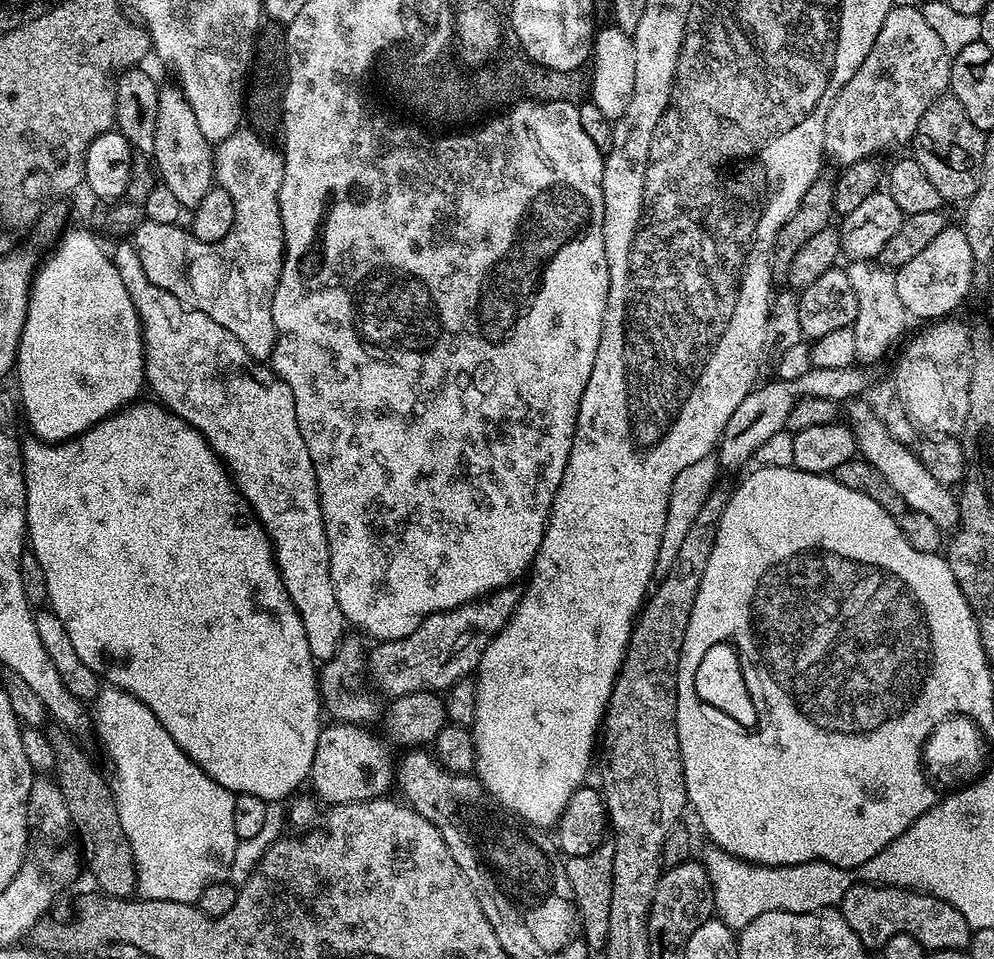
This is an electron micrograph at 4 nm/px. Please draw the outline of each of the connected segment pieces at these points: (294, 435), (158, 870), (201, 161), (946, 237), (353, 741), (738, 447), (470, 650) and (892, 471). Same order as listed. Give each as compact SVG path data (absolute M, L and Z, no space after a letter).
M121 239L117 244L120 245L110 252L112 265L122 277L122 286L126 286L134 302L134 310L138 310L138 318L144 325L144 378L147 387L150 392L152 388L156 395L153 397L172 415L197 428L224 461L236 491L244 497L244 503L251 508L252 515L268 535L286 594L290 594L290 602L294 602L298 618L302 618L302 630L306 630L306 642L310 642L312 659L317 662L329 660L346 639L346 621L330 578L328 543L314 462L310 458L310 450L306 450L306 442L296 421L294 394L290 386L286 386L286 382L267 363L255 360L246 346L242 346L242 342L226 330L226 326L185 306L174 298L174 294L154 286L154 282L146 278L146 270L142 270L138 250L131 239Z
M104 686L94 701L96 736L112 759L110 783L116 799L118 818L128 839L136 863L136 892L146 900L165 900L196 904L206 886L221 883L227 877L237 844L234 834L234 802L236 796L214 778L210 778L166 734L166 726L141 700L120 688Z
M179 86L171 87L161 87L158 91L158 122L154 128L154 150L150 156L151 159L156 159L156 168L160 171L159 179L178 198L181 209L191 210L214 187L214 148L198 127L198 118L194 118L194 110L190 110L190 102L186 102L184 91Z
M949 226L921 250L906 266L895 269L898 282L898 295L902 298L902 306L906 306L909 317L936 322L948 318L952 312L968 296L968 291L974 288L974 265L970 246L966 242L963 227Z
M332 722L329 725L329 728L328 725L321 727L318 746L314 750L311 791L328 806L381 799L387 793L384 791L393 787L394 764L388 761L387 750L380 748L379 738L371 736L369 729L359 724Z
M838 366L838 370L812 367L799 378L789 380L773 378L769 384L761 383L753 388L750 394L746 394L746 398L742 398L738 410L730 414L730 422L726 422L726 430L722 430L720 435L720 443L717 444L714 455L720 461L721 469L740 468L747 460L751 461L756 455L758 446L765 444L773 434L787 429L790 410L794 410L794 406L800 400L826 398L837 402L848 402L859 397L863 393L860 391L868 384L868 376L863 371L867 372L860 366L850 368Z
M509 586L499 588L488 596L481 596L478 600L471 600L469 604L458 606L454 610L446 610L438 614L430 614L414 630L414 634L406 634L406 638L386 640L375 645L376 649L369 651L366 656L366 672L372 680L388 695L388 698L409 696L415 692L435 692L447 690L459 680L471 677L480 667L480 659L490 646L490 642L503 630L506 622L516 613L520 604L522 592L519 587Z
M864 398L853 399L847 408L847 419L856 435L859 455L867 464L874 466L874 470L878 470L878 474L882 474L882 478L886 478L886 482L894 486L894 490L898 490L902 502L906 502L908 511L927 514L934 521L934 526L938 526L945 534L959 528L960 502L957 493L951 487L938 482L929 470L926 470L919 455L911 447L892 437L890 430L886 430L883 415L877 409L875 412Z

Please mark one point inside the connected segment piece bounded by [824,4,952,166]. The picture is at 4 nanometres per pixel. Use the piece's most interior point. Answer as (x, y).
(907, 69)

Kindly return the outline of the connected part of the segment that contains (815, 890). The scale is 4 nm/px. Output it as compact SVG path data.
M708 846L702 863L712 884L715 915L733 930L745 928L754 922L754 918L767 912L817 912L823 908L836 908L854 883L849 869L821 860L767 868L765 864L749 864L747 860L740 860L715 846Z

